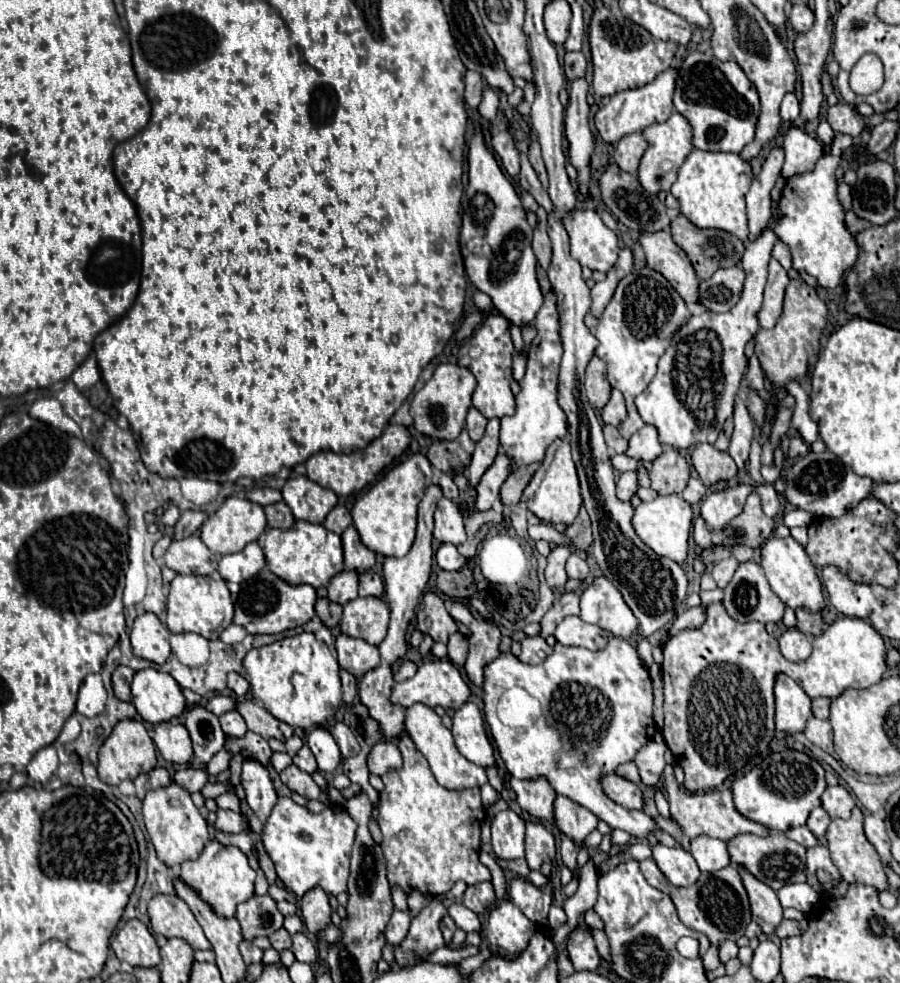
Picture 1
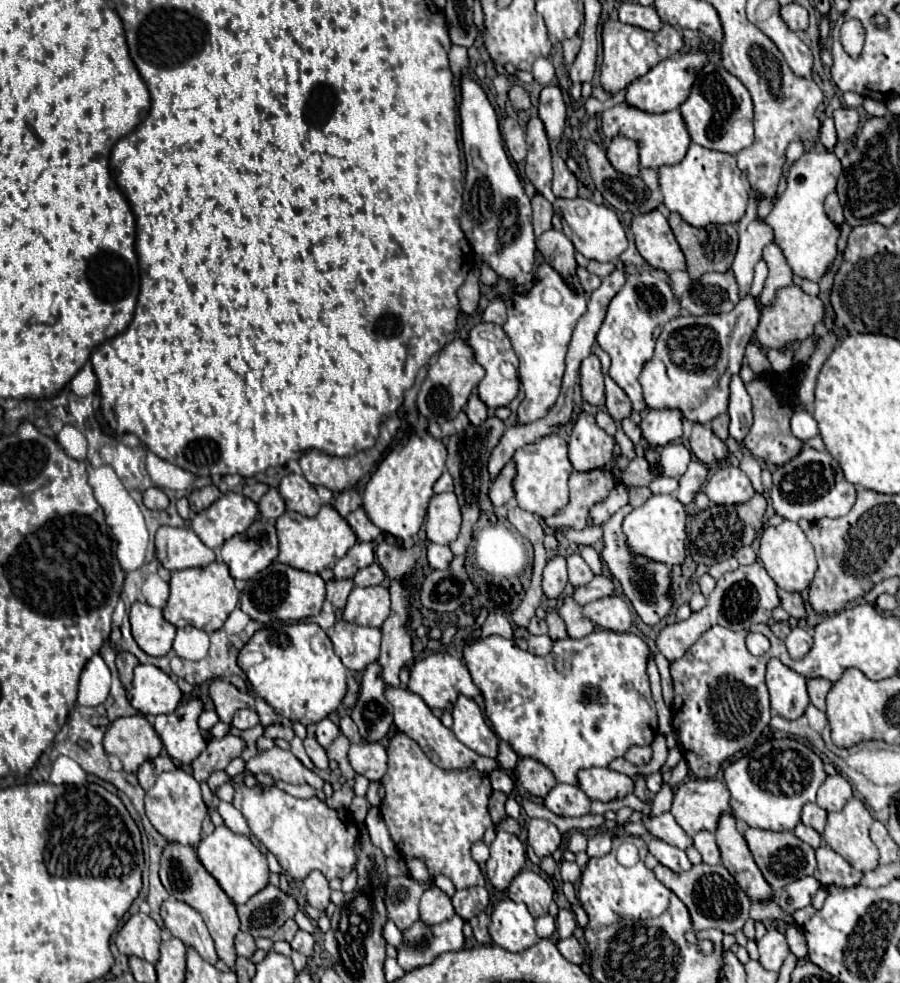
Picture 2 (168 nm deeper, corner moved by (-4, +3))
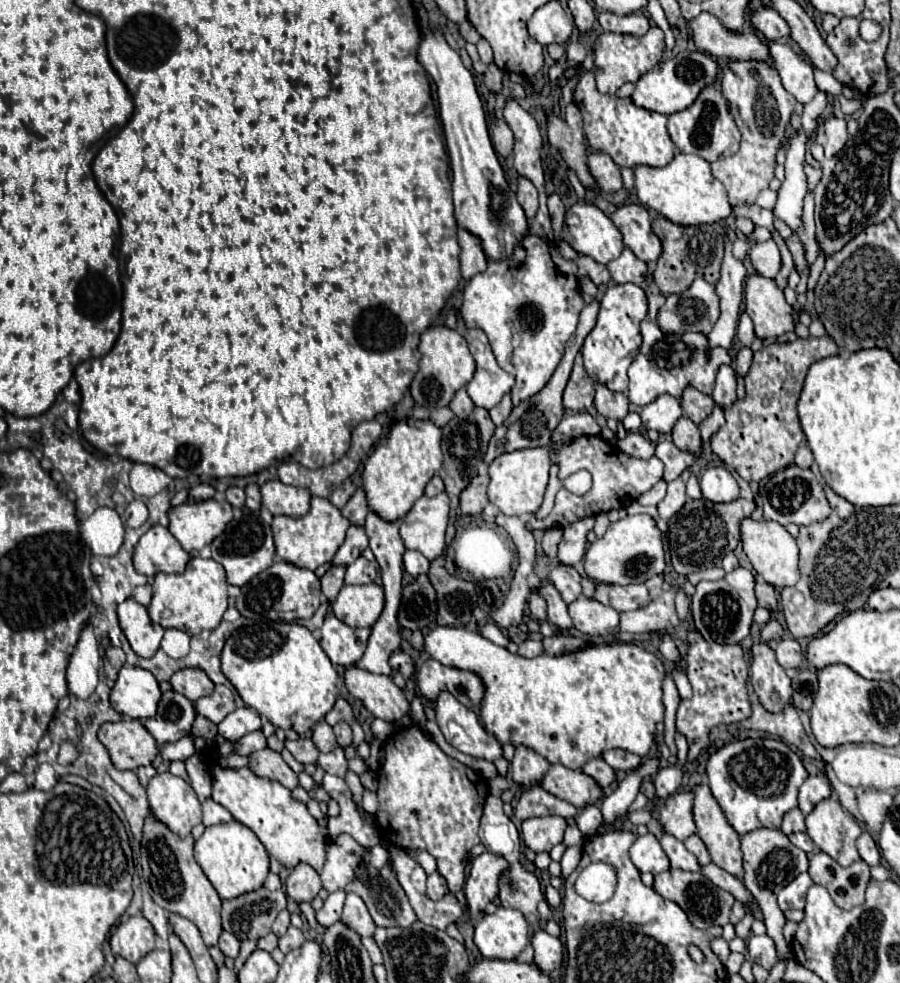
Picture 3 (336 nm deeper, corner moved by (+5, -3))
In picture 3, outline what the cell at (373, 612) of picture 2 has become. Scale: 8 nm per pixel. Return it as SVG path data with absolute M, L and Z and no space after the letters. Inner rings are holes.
M376 582L362 586L344 584L332 604L332 610L344 624L352 628L372 626L384 610L384 590Z

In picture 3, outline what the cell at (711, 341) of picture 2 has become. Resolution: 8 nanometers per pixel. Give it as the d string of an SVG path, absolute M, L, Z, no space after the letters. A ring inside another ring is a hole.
M644 320L640 324L640 334L642 334L642 346L638 350L638 356L628 368L628 400L636 406L646 406L660 394L670 394L674 398L682 396L682 390L692 384L704 394L712 394L714 388L714 378L720 368L720 364L730 364L730 354L724 348L714 348L708 350L706 336L688 332L684 336L676 334L664 334L656 322Z

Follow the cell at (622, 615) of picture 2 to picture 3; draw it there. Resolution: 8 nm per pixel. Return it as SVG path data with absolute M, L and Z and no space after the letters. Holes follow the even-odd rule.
M578 596L568 604L574 628L590 638L606 638L618 626L618 612L594 598Z

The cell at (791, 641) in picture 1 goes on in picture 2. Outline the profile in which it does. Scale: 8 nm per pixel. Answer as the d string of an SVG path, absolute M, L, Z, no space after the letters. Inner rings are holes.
M795 626L795 628L791 628L789 636L785 638L785 646L789 650L789 656L793 660L799 660L799 658L803 658L811 650L813 638L811 638L811 634L807 630Z

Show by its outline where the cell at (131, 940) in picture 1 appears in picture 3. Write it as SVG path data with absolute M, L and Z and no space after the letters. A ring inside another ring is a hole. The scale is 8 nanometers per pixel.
M132 916L114 930L110 936L110 948L114 956L122 956L136 964L142 956L154 950L154 940L156 932L150 922L146 922L144 916Z

